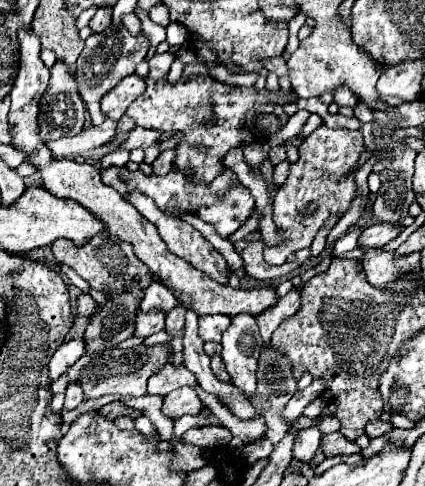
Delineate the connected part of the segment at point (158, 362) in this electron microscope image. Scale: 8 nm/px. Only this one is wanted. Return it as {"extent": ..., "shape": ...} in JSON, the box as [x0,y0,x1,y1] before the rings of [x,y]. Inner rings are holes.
{"extent":[70,343,172,399],"shape":[[[158,343],[158,345],[138,345],[138,347],[130,347],[130,349],[106,349],[102,353],[94,353],[88,355],[84,353],[70,369],[70,381],[78,381],[84,389],[86,399],[98,399],[102,395],[110,395],[110,393],[118,393],[118,395],[132,395],[132,397],[140,397],[146,395],[146,383],[152,375],[156,375],[170,359],[172,353],[172,345],[166,343]]]}

